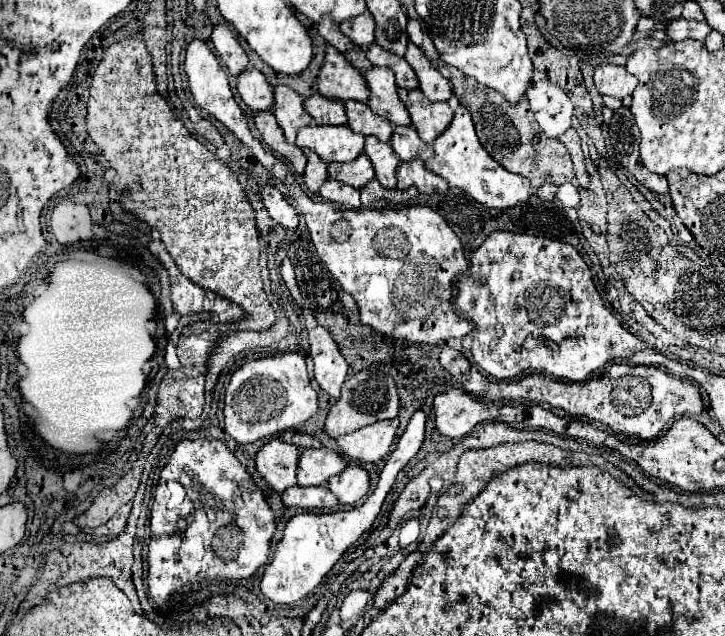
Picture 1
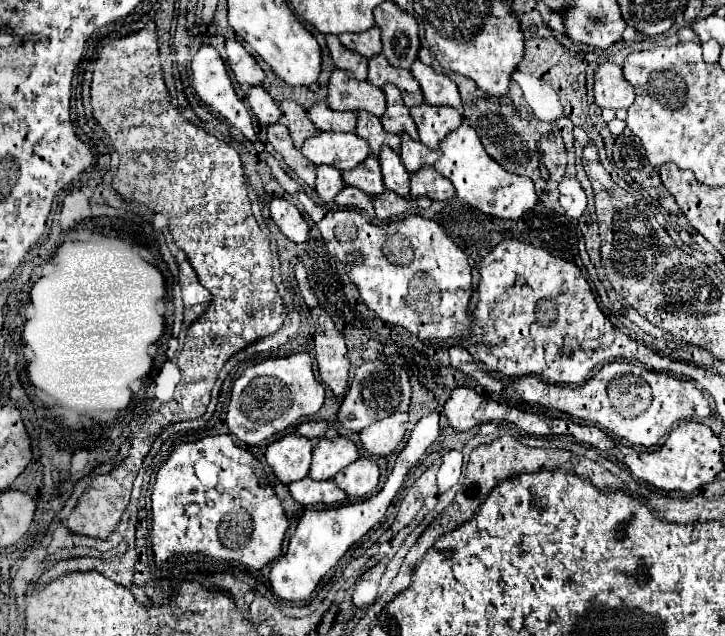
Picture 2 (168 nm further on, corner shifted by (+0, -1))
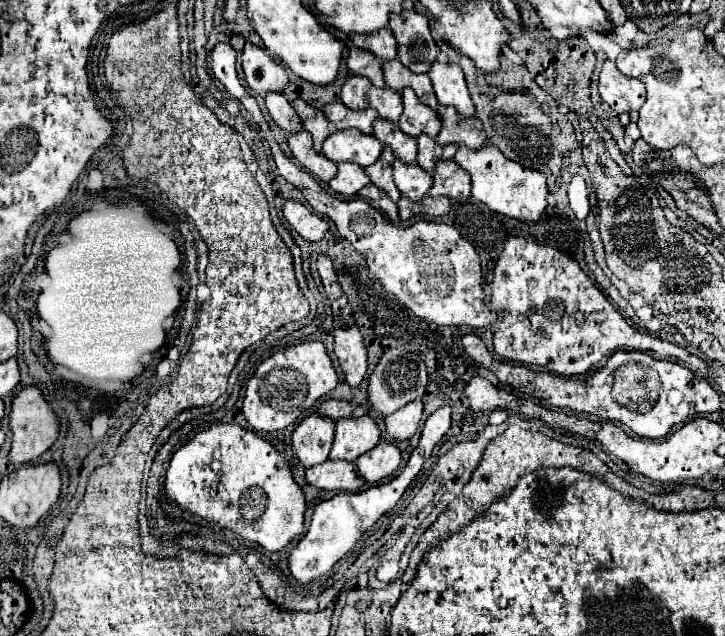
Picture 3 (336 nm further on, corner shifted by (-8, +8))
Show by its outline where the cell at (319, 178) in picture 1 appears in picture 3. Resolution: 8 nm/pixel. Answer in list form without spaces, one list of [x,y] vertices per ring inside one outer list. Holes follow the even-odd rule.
[[[338,163],[338,173],[332,177],[332,181],[328,185],[332,191],[336,191],[340,195],[352,197],[354,193],[358,193],[358,189],[362,189],[368,183],[370,183],[370,177],[364,173],[364,169],[360,165]]]

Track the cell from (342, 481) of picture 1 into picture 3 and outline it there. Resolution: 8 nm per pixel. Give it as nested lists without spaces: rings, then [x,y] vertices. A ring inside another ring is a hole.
[[[378,443],[356,459],[356,467],[366,483],[374,485],[390,477],[400,465],[400,449],[394,443]]]

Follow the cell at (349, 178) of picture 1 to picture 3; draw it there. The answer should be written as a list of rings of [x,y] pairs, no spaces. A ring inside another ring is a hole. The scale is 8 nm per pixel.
[[[384,147],[384,153],[380,155],[380,161],[376,161],[376,165],[368,165],[368,169],[364,169],[364,171],[368,173],[370,181],[376,187],[384,189],[392,201],[398,201],[400,199],[400,191],[396,189],[394,179],[392,179],[392,161],[394,161],[392,149]]]

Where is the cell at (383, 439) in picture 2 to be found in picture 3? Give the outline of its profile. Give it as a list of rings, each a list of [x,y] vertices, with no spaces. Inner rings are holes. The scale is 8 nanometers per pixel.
[[[420,399],[404,405],[396,413],[384,417],[388,437],[392,441],[408,441],[418,431],[420,417],[422,417],[422,401]]]

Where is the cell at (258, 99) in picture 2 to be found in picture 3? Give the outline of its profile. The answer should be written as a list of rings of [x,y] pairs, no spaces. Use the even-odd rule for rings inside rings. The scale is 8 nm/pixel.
[[[268,93],[264,103],[266,103],[274,123],[280,129],[284,129],[284,131],[298,131],[302,127],[298,113],[292,109],[290,101],[282,93]]]

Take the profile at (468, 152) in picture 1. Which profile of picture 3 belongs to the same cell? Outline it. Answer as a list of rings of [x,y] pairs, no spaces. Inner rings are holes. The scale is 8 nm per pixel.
[[[488,143],[482,145],[480,149],[468,149],[466,145],[458,145],[458,151],[454,155],[454,161],[470,173],[472,177],[472,195],[486,203],[494,213],[502,213],[526,223],[534,223],[540,219],[540,215],[546,209],[546,195],[548,195],[548,187],[546,187],[546,177],[540,171],[522,167],[520,163],[510,161],[508,157],[504,157],[504,153],[500,153],[496,149],[496,145]]]

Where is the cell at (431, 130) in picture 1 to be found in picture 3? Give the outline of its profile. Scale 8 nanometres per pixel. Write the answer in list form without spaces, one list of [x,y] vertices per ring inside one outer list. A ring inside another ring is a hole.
[[[438,105],[436,113],[440,113],[440,133],[436,135],[438,145],[448,145],[448,143],[464,143],[470,149],[482,147],[488,139],[486,133],[482,131],[480,119],[476,117],[460,117],[456,109],[448,109]]]

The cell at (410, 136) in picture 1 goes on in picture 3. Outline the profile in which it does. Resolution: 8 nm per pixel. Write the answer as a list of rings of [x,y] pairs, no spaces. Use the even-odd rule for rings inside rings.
[[[420,133],[418,137],[418,159],[416,163],[426,169],[426,171],[432,171],[436,161],[444,159],[444,147],[440,147],[432,137]]]

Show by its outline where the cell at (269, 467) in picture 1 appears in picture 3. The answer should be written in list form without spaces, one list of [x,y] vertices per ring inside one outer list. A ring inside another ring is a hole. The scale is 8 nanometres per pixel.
[[[316,413],[304,417],[292,433],[292,451],[304,467],[318,465],[328,459],[334,439],[334,421]]]

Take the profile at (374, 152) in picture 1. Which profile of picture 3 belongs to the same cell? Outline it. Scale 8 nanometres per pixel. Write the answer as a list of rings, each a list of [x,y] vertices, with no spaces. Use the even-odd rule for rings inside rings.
[[[396,157],[392,171],[396,187],[412,201],[422,199],[432,187],[432,177],[424,169],[420,169],[420,165],[404,165],[404,161]]]

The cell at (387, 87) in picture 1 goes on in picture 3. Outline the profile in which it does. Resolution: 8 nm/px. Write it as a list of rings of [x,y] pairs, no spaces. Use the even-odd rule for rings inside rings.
[[[412,89],[402,91],[402,101],[404,101],[404,113],[398,121],[398,127],[410,137],[418,137],[420,133],[436,137],[436,133],[440,131],[440,119],[436,111],[420,103],[420,99],[412,93]]]

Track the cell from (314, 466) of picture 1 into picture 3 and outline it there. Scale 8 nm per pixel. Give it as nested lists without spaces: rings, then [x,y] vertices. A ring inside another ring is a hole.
[[[362,415],[358,419],[350,419],[350,417],[340,419],[336,423],[334,443],[328,459],[356,461],[362,453],[376,447],[378,439],[380,439],[380,429],[368,415]]]

